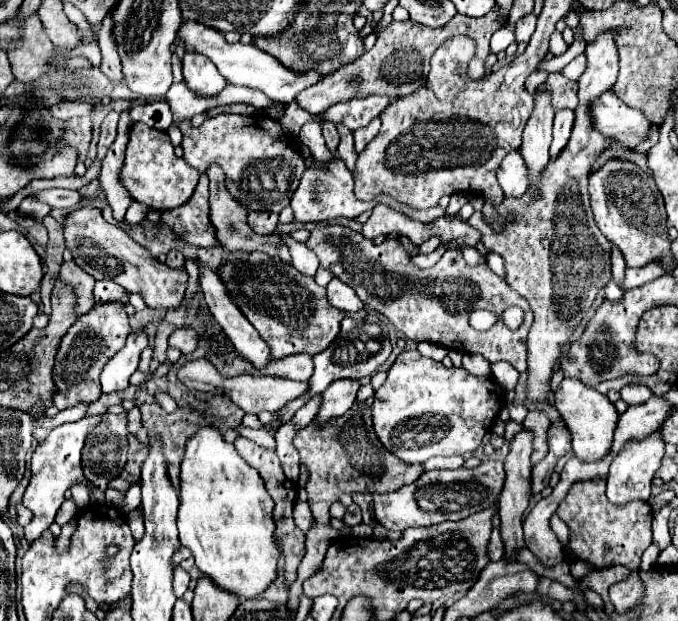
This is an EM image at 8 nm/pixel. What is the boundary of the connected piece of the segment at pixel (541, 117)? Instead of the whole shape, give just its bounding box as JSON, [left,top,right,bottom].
[521,91,553,181]

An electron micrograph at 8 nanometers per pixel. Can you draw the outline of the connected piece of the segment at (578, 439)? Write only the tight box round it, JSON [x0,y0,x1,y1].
[555,379,619,461]

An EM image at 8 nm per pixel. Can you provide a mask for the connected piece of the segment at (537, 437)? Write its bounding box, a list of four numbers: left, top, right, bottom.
[523,409,551,465]

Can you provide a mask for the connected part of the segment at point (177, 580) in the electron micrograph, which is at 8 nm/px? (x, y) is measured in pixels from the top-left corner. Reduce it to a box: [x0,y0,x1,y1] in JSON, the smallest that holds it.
[173,567,189,597]

